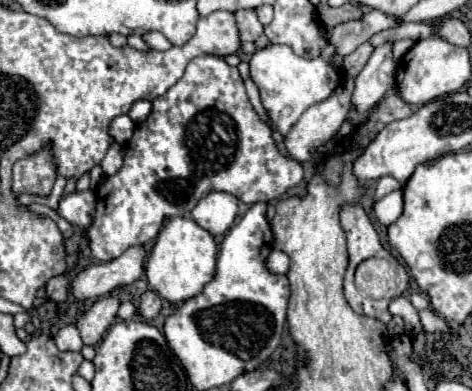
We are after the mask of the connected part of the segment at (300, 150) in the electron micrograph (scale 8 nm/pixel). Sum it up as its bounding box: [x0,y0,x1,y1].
[284,76,354,162]

